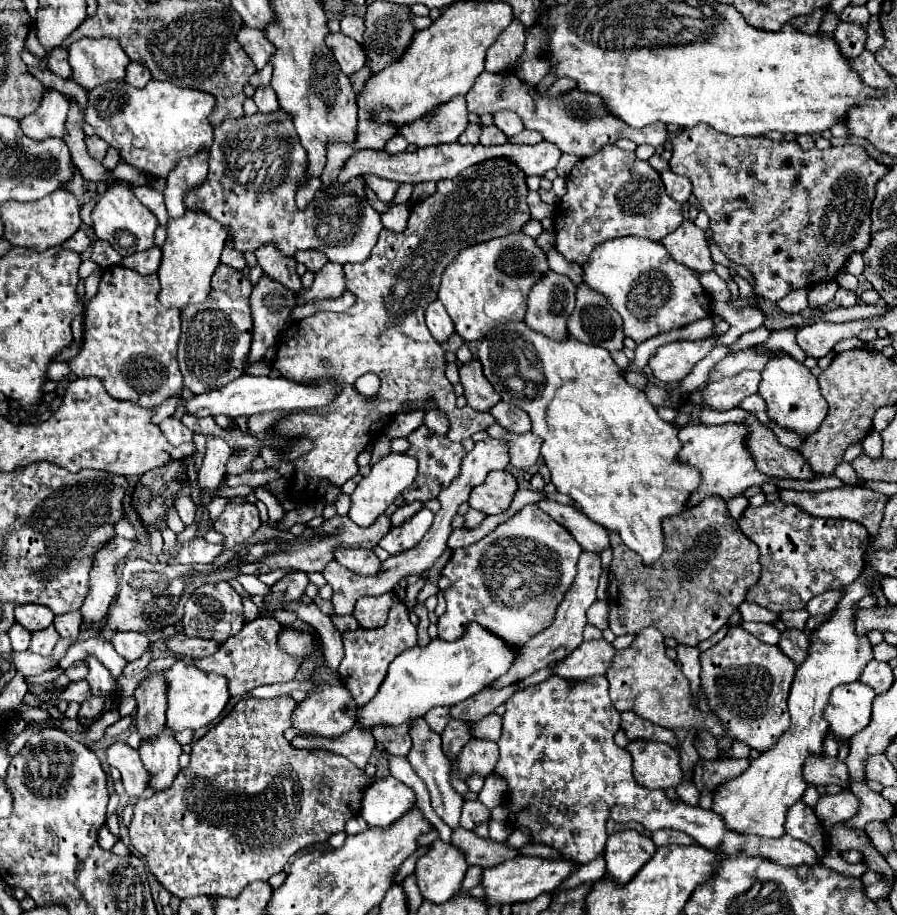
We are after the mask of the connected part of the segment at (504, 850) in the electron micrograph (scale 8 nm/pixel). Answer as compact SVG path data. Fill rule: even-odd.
M461 827L453 831L451 843L459 847L461 853L465 853L465 859L469 861L469 865L479 865L483 869L495 867L517 855L517 851L507 847L505 843L495 843L491 839L479 839L473 831L467 831Z

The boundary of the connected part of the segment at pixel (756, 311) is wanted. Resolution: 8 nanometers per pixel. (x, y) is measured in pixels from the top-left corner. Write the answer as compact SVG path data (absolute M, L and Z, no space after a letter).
M713 301L713 303L711 303L711 311L717 313L717 315L721 315L721 317L731 325L729 331L719 337L717 345L723 345L723 343L731 345L731 343L735 343L743 333L761 327L763 321L765 321L765 313L763 313L759 307L735 309L735 307L731 307L729 303Z

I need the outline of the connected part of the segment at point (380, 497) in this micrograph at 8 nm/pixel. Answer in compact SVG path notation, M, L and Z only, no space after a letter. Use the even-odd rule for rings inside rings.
M405 453L385 455L381 461L377 461L371 467L371 473L367 477L363 477L361 483L357 485L357 489L353 491L351 509L349 509L351 521L361 525L361 527L369 527L397 499L397 495L415 481L415 473L417 473L415 457L407 457Z

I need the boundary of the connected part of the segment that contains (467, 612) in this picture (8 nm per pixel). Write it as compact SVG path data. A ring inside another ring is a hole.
M525 505L515 513L515 517L511 517L507 523L501 523L485 539L453 551L449 563L443 569L443 575L453 581L453 587L445 591L447 611L437 621L439 637L445 641L455 641L463 635L465 627L475 621L493 631L497 637L505 639L509 645L523 647L533 635L551 625L557 605L577 575L575 565L581 551L583 549L579 543L567 529L563 529L563 525L559 525L553 517L547 517L547 513L543 513L543 509L537 505Z

